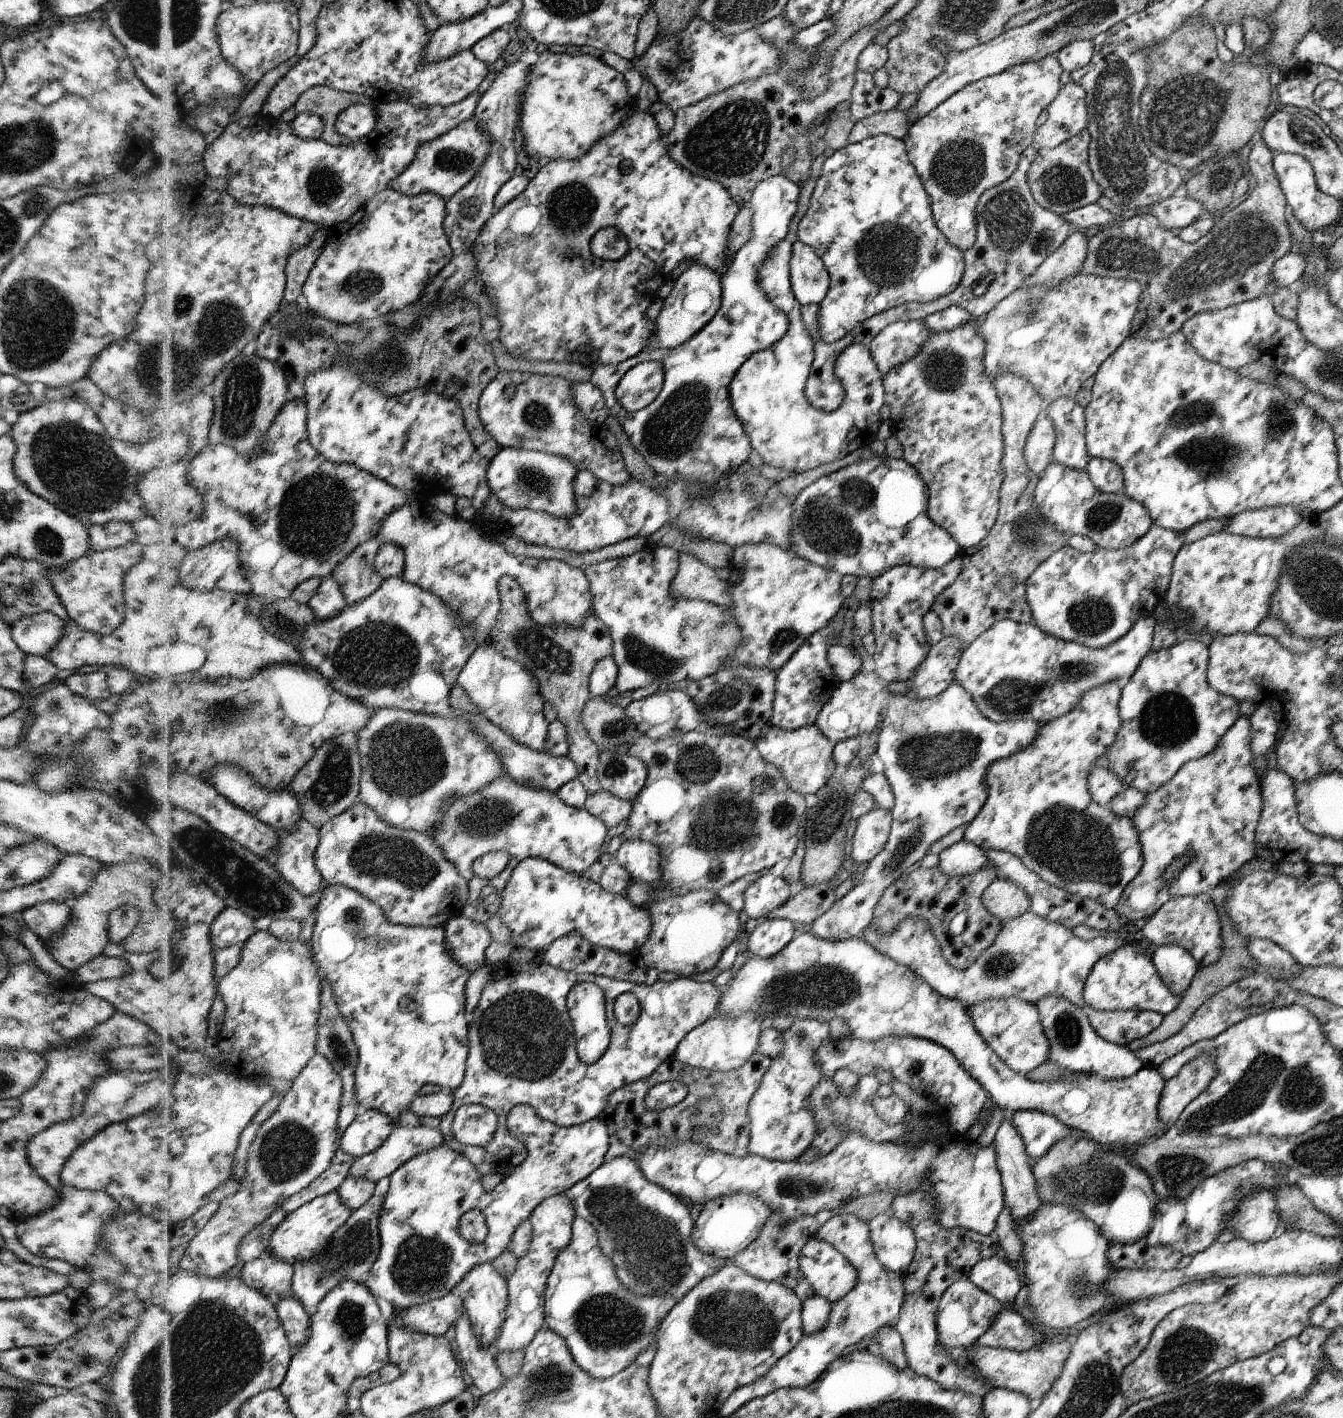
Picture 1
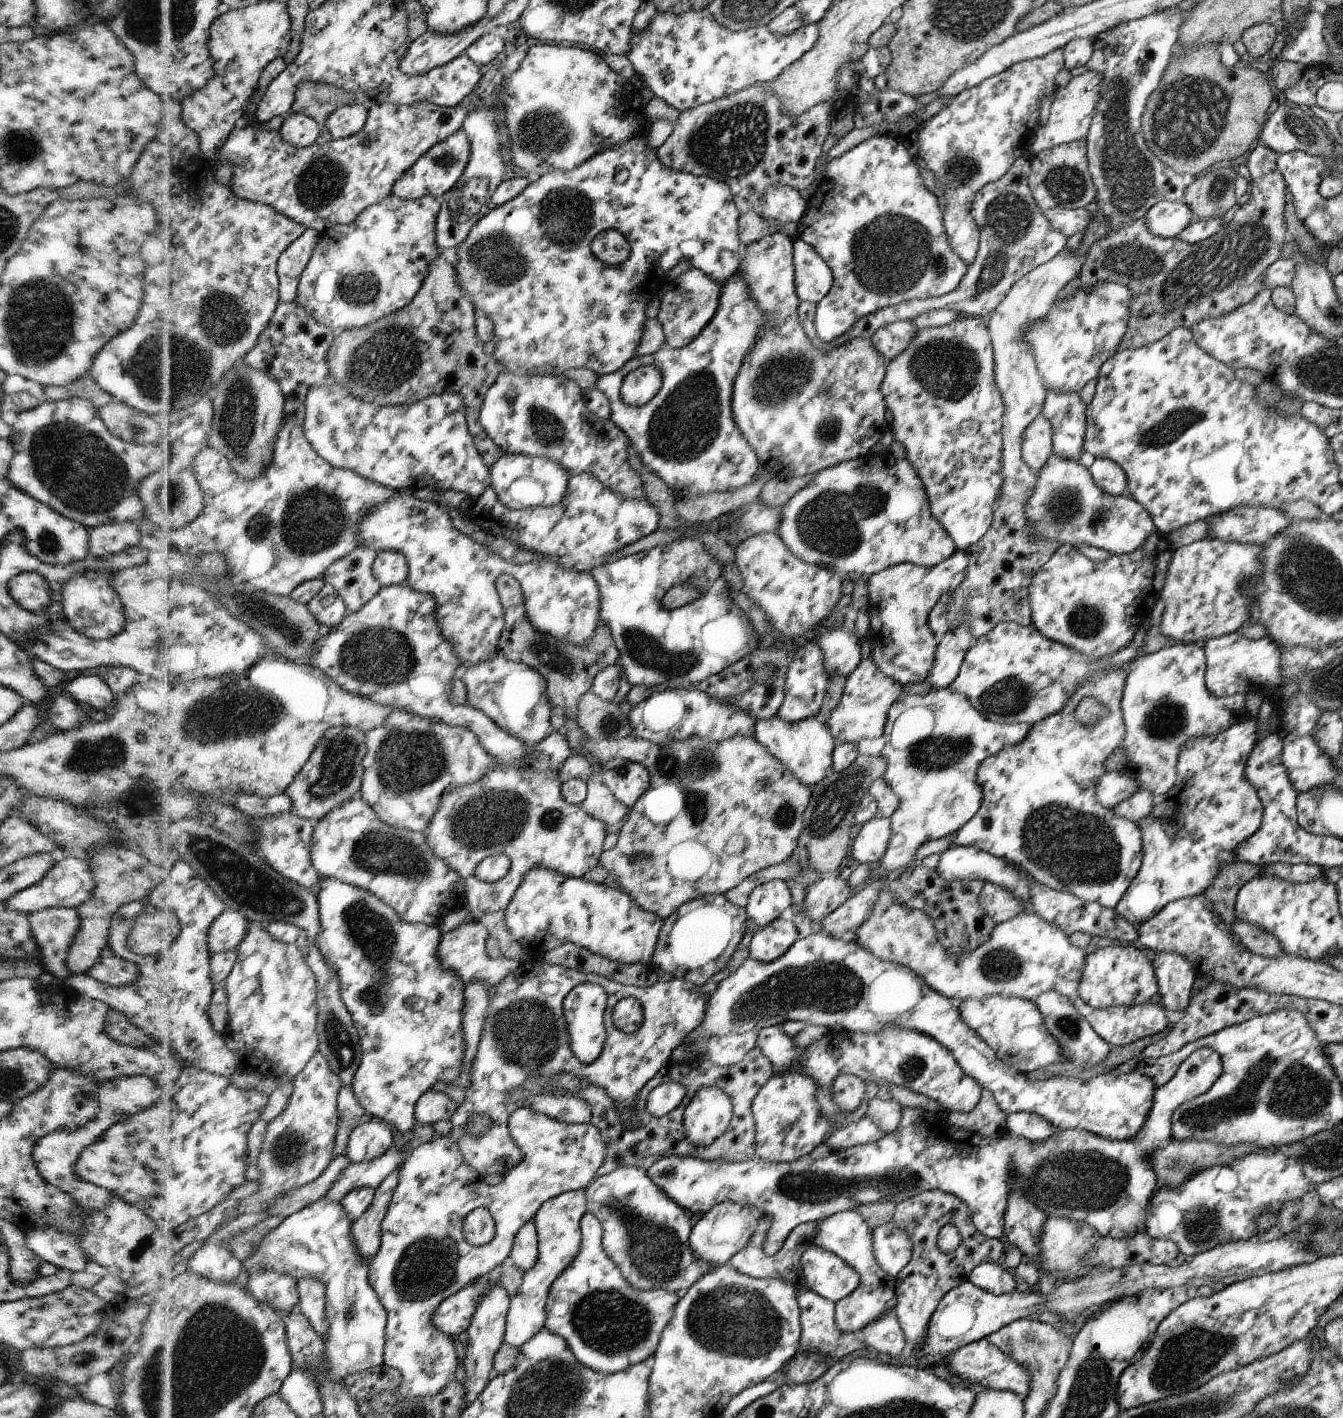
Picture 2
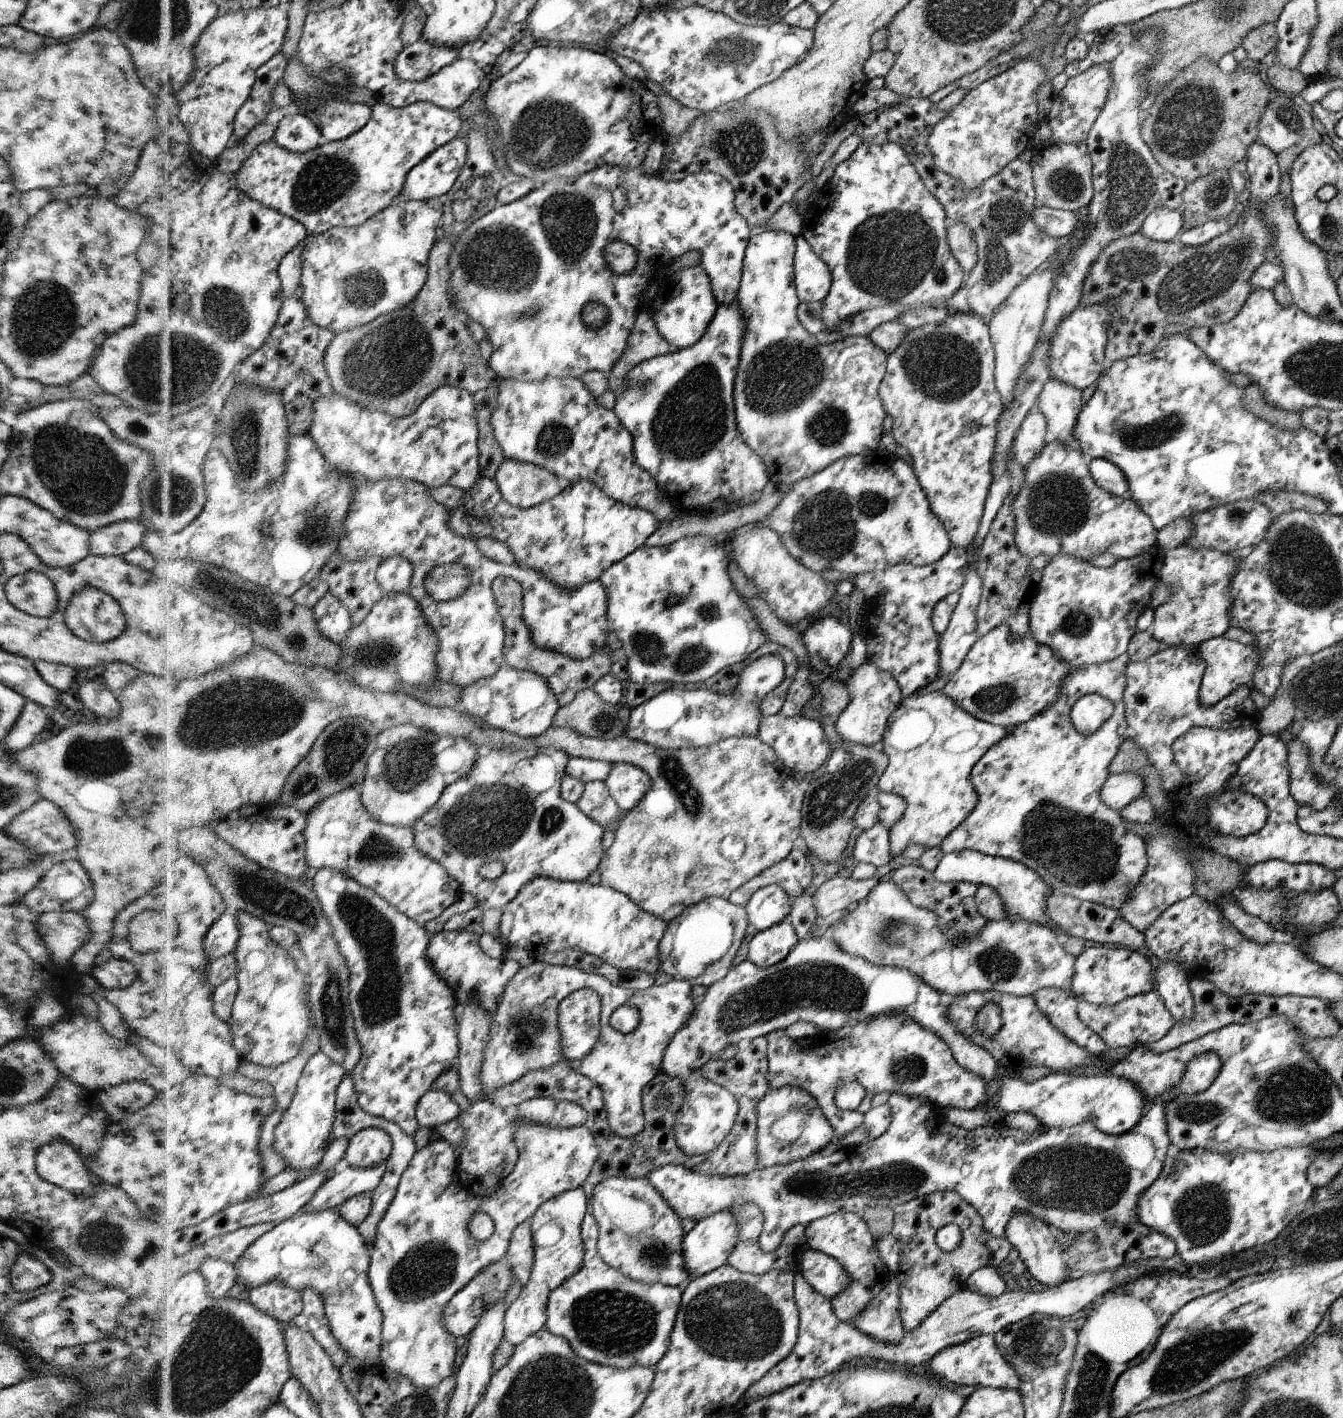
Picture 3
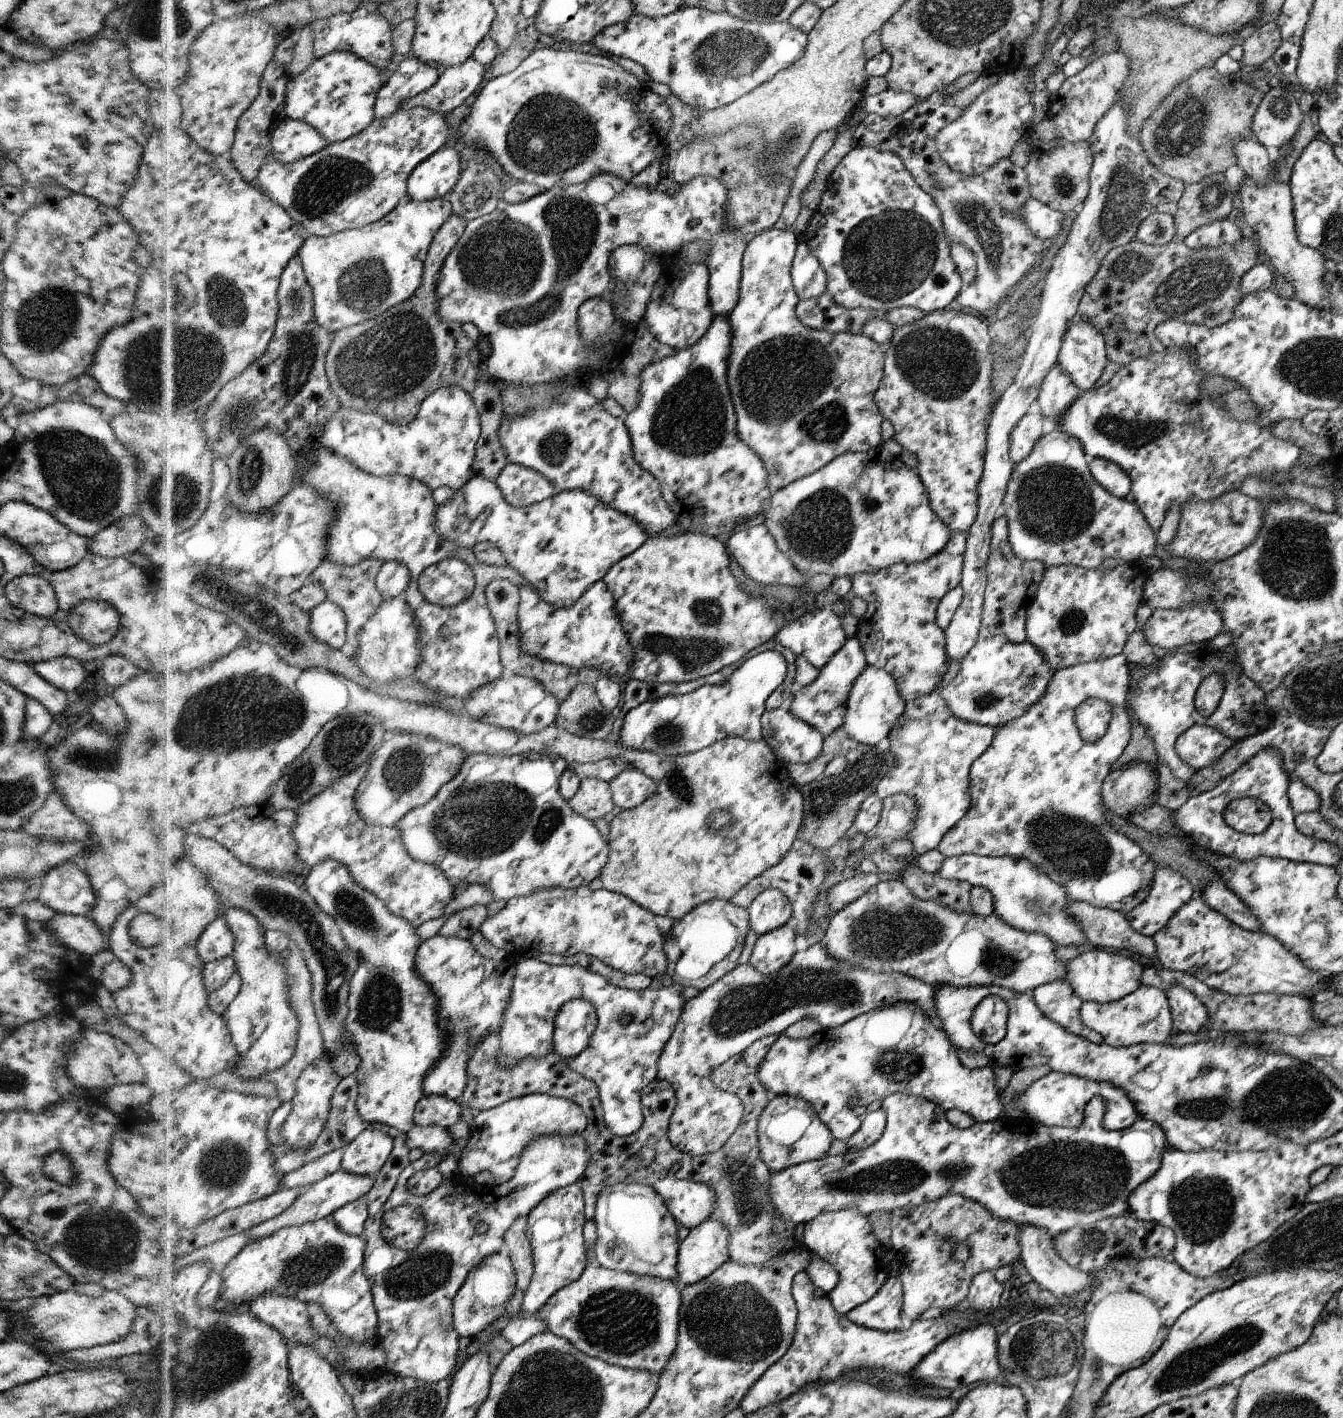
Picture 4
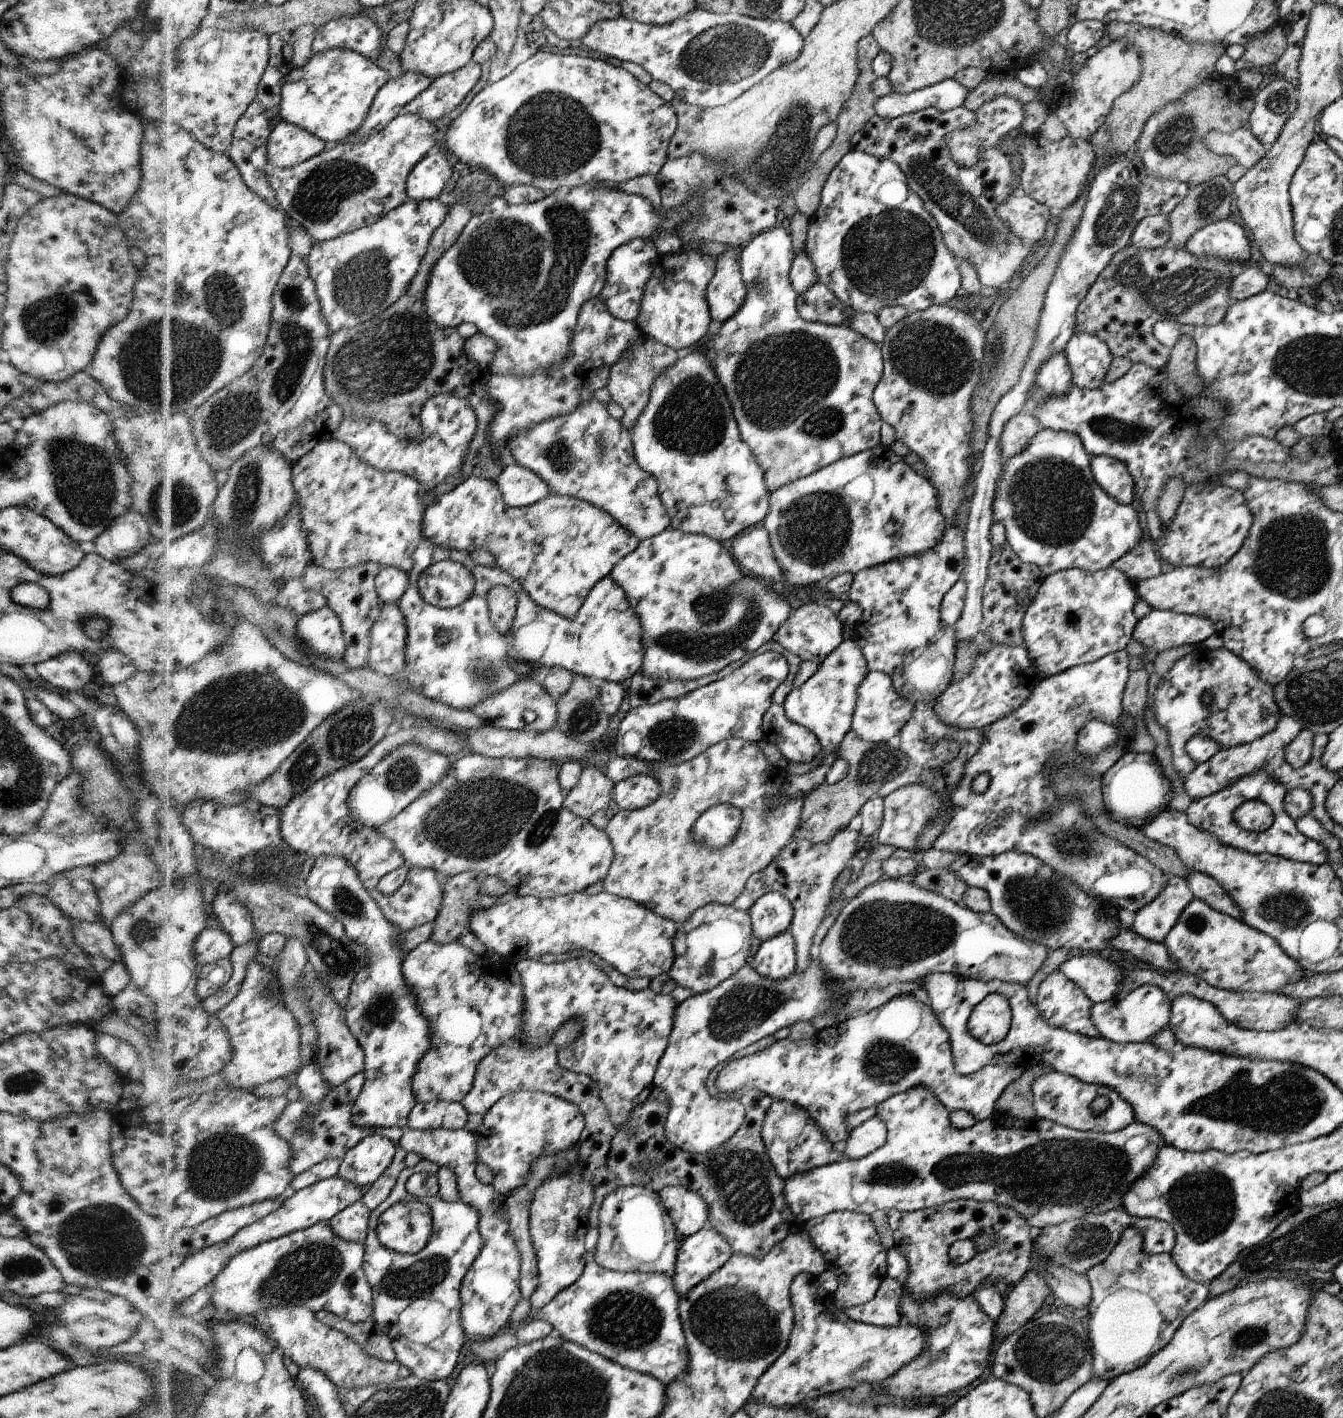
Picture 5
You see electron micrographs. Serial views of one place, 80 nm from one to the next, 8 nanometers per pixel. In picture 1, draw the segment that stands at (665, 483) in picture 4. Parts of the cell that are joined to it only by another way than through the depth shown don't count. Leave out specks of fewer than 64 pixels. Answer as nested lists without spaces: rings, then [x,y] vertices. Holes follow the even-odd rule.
[[[776,175],[758,183],[756,190],[749,200],[752,213],[751,237],[747,243],[735,254],[730,264],[722,273],[723,298],[721,308],[714,315],[712,322],[698,331],[692,339],[682,343],[676,350],[655,345],[645,348],[636,356],[617,365],[598,365],[593,369],[589,380],[598,388],[616,388],[621,378],[634,366],[648,361],[658,361],[664,366],[665,379],[660,394],[646,408],[624,414],[620,404],[616,404],[614,392],[606,394],[606,404],[609,412],[616,415],[626,434],[631,438],[635,448],[644,457],[659,477],[668,480],[689,481],[692,485],[699,483],[710,487],[729,473],[734,473],[750,458],[753,445],[746,434],[742,421],[736,415],[732,401],[732,382],[737,372],[744,366],[746,360],[754,352],[768,348],[787,334],[790,320],[785,312],[772,304],[768,294],[760,286],[760,268],[768,260],[770,252],[777,244],[787,238],[790,221],[798,212],[798,196],[801,186],[788,180],[782,175]]]

